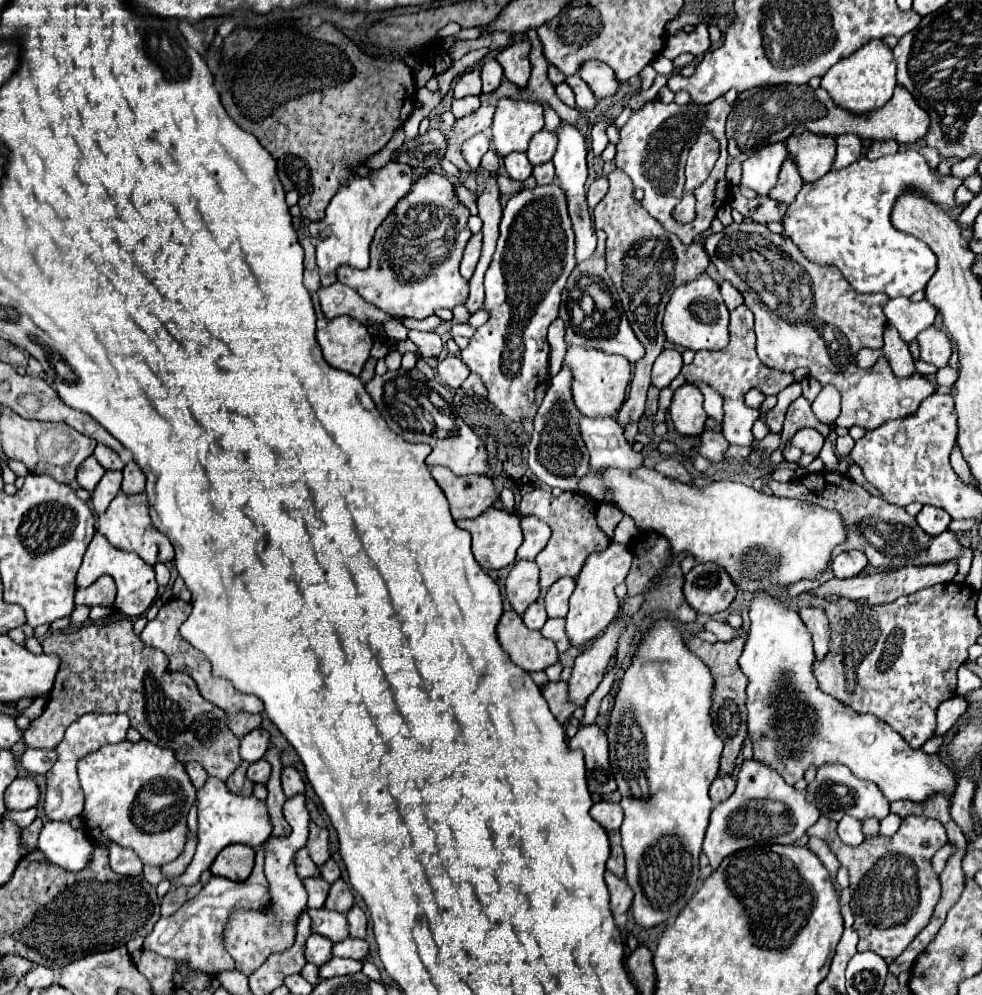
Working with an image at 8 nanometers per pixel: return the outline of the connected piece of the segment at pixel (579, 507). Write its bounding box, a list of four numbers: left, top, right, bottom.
[519,489,611,595]

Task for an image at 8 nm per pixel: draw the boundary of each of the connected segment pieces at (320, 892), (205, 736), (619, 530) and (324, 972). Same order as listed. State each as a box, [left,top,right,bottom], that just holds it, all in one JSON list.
[[303,877,331,909],[23,617,241,781],[613,515,639,545],[319,957,363,979]]

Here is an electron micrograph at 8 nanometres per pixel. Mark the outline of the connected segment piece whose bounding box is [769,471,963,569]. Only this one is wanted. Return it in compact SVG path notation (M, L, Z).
M821 471L789 483L777 483L771 479L769 487L779 497L797 497L827 509L835 509L843 515L847 523L847 541L835 549L833 557L841 551L859 549L867 555L869 565L873 565L875 569L899 569L905 565L941 565L957 561L963 553L963 545L955 533L945 531L935 537L927 535L917 525L915 517L911 517L903 507L885 503L883 499L869 495L861 485L857 485L843 473Z

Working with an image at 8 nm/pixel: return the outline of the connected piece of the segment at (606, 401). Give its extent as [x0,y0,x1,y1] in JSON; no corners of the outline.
[565,347,631,417]

